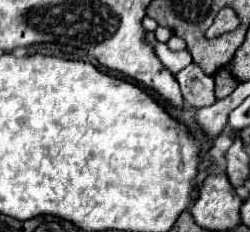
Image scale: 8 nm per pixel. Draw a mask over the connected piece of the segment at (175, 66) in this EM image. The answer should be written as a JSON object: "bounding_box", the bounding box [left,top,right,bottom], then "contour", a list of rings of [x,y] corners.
{"bounding_box":[145,31,193,73],"contour":[[[147,31],[147,33],[145,33],[145,41],[153,45],[153,51],[155,51],[157,59],[159,59],[171,73],[181,71],[183,67],[187,67],[187,65],[193,61],[187,51],[171,51],[165,43],[157,41],[155,35],[153,35],[153,31]]]}

